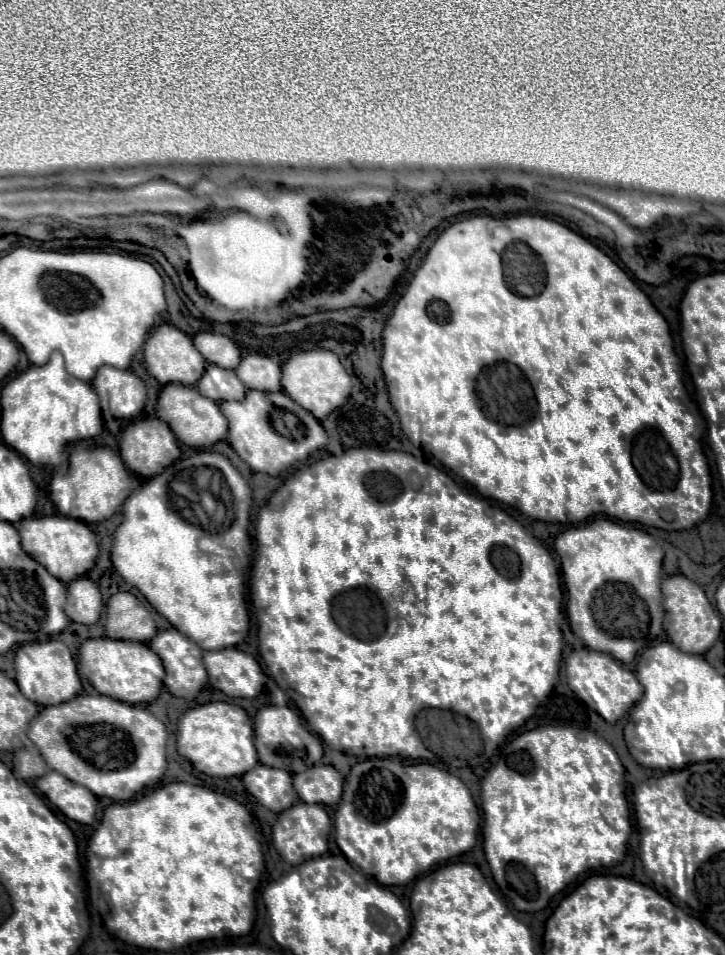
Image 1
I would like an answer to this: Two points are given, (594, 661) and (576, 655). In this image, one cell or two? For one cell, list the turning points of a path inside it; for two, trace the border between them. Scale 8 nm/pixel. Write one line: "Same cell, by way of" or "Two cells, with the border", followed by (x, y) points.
Same cell, by way of (584, 658)

